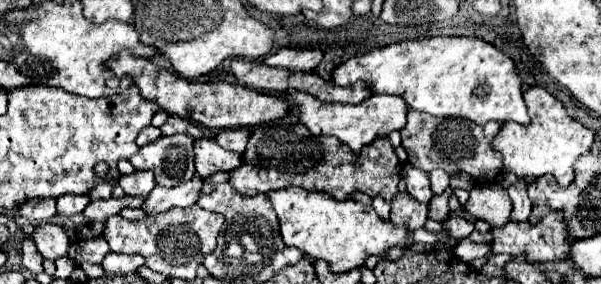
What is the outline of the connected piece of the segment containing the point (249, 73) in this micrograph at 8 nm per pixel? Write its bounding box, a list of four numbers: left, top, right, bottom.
[231,59,293,93]

